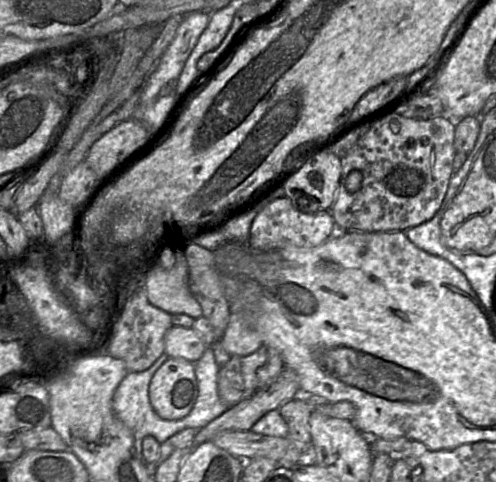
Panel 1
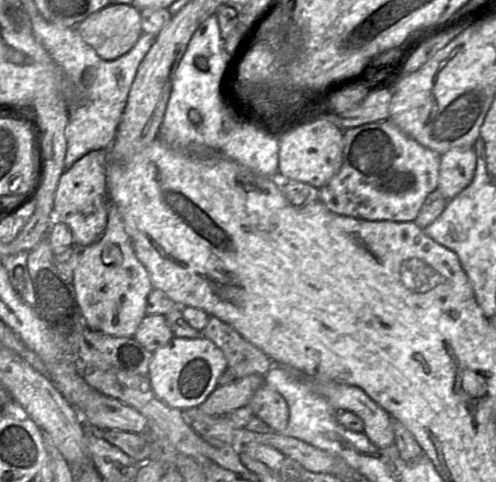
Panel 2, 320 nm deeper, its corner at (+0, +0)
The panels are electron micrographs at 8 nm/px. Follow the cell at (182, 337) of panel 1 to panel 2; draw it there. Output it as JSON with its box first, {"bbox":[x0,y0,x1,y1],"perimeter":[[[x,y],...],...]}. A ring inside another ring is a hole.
{"bbox":[133,315,173,353],"perimeter":[[[146,315],[133,337],[146,350],[154,353],[168,344],[173,336],[164,315]]]}

